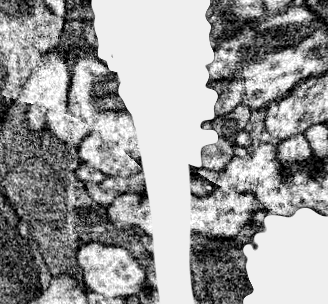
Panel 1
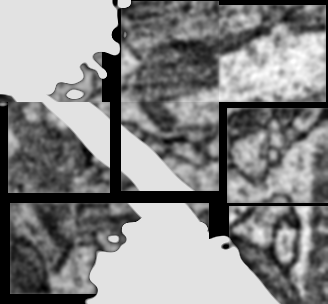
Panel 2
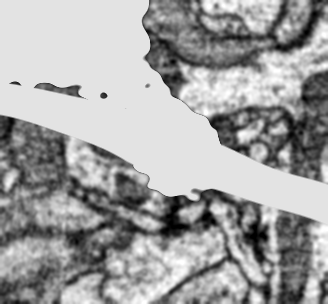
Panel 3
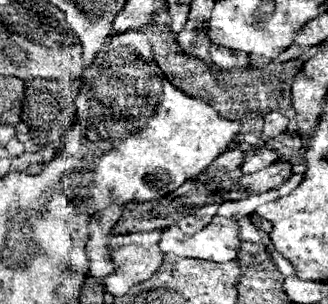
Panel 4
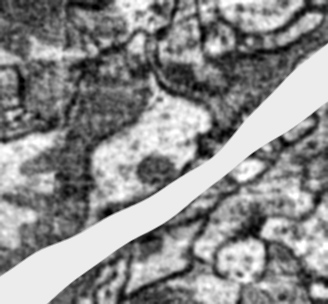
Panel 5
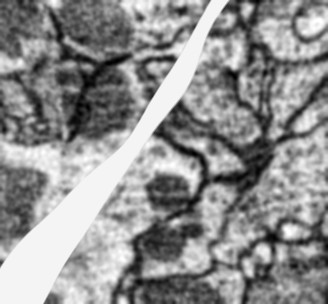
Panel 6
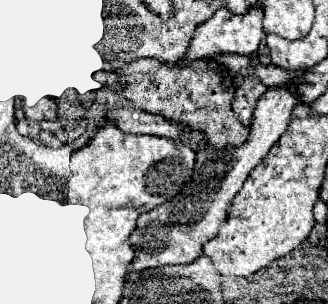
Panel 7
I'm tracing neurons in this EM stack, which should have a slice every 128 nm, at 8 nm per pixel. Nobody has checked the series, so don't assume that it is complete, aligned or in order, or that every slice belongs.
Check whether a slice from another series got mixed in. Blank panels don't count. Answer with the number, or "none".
none

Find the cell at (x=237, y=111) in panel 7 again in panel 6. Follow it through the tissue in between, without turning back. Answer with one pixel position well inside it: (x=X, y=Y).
(x=249, y=85)

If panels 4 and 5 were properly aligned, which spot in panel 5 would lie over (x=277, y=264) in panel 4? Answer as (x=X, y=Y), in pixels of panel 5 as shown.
(x=293, y=281)

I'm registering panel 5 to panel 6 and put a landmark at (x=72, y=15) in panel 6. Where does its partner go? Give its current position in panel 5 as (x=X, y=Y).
(x=89, y=20)

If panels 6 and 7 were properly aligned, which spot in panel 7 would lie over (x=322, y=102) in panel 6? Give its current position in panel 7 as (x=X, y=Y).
(x=318, y=93)

